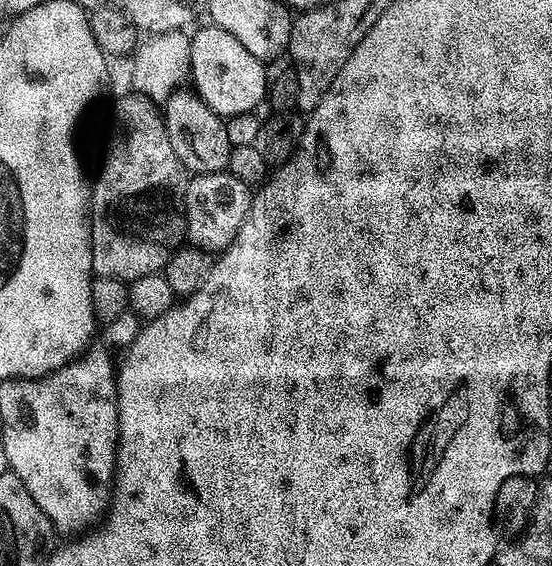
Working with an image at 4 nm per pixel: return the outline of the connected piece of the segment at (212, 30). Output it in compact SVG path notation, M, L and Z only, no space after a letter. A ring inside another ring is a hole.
M213 23L205 24L199 24L190 37L193 92L223 119L255 112L259 108L257 105L266 101L266 65L256 59L256 55L250 54L236 38L228 35L228 31Z

